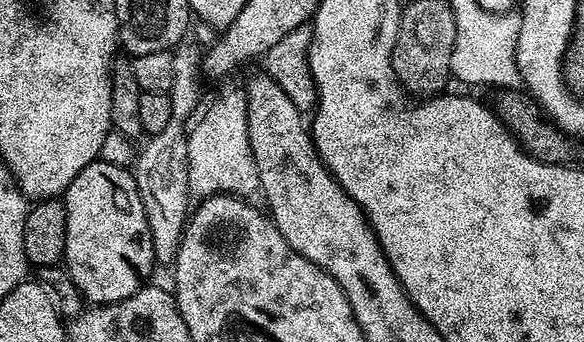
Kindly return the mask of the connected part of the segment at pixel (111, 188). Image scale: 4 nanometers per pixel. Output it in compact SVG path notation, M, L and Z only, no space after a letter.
M104 161L93 162L72 180L67 188L66 203L66 253L65 269L78 286L83 299L90 304L109 304L132 296L147 281L156 269L152 236L149 234L148 220L145 219L144 204L141 203L137 182L129 169L113 166Z

